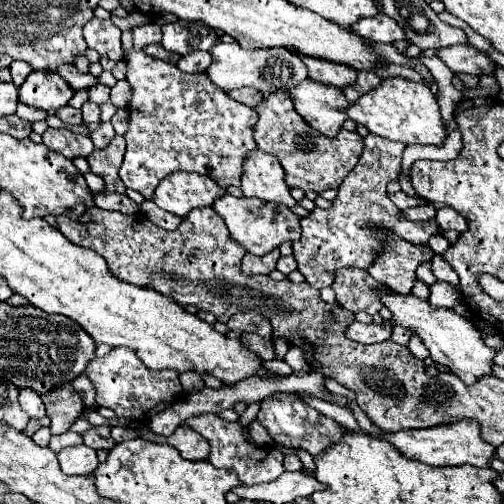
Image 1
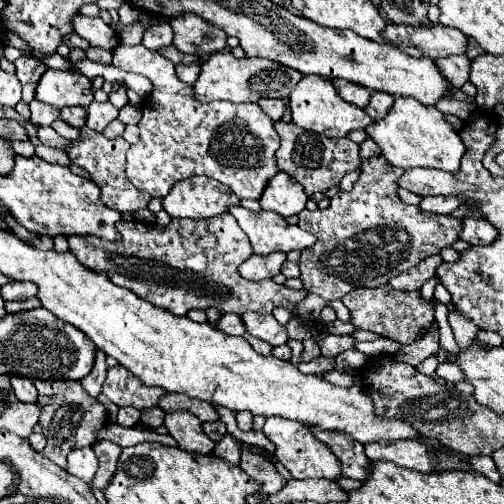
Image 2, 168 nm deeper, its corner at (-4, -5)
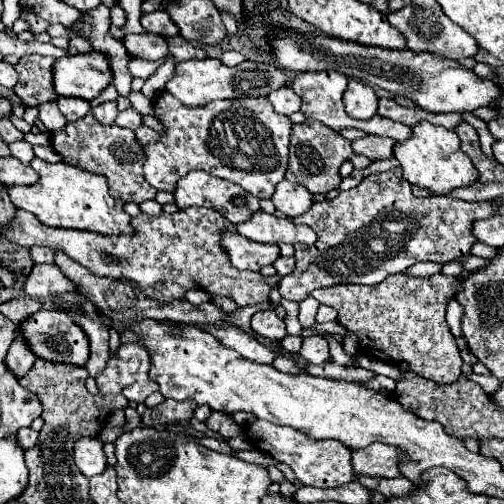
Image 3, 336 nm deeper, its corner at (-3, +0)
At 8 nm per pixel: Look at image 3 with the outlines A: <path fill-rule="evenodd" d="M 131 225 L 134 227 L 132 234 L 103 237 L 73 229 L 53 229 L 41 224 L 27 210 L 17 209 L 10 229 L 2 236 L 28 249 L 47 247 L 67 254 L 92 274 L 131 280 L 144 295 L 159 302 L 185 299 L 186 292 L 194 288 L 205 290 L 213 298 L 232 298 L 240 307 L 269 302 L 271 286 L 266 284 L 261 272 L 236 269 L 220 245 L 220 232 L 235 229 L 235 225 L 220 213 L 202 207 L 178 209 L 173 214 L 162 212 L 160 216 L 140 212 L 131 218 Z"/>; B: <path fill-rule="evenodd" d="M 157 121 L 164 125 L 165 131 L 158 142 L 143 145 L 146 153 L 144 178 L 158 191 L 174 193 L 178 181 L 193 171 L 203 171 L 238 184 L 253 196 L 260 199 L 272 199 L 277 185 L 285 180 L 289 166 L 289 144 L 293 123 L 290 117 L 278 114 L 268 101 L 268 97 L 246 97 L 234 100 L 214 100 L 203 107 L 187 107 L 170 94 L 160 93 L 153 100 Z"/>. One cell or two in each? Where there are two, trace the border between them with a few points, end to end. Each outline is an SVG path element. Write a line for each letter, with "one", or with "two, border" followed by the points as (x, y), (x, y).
A: one
B: one

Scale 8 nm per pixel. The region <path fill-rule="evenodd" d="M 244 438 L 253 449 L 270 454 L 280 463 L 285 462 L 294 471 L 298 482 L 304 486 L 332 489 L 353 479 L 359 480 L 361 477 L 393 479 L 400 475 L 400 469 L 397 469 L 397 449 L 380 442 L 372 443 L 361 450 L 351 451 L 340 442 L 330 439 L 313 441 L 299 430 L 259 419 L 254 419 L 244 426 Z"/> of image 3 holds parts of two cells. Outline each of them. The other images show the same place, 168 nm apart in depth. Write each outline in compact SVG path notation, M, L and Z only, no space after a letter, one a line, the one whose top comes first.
M254 419L244 426L244 438L249 441L253 449L270 454L280 463L285 462L294 471L298 482L304 486L332 489L353 480L353 473L350 472L352 451L340 442L330 439L313 441L299 430L259 419Z
M376 442L364 449L352 451L350 472L353 473L353 479L357 480L361 477L393 479L400 475L397 463L397 449Z

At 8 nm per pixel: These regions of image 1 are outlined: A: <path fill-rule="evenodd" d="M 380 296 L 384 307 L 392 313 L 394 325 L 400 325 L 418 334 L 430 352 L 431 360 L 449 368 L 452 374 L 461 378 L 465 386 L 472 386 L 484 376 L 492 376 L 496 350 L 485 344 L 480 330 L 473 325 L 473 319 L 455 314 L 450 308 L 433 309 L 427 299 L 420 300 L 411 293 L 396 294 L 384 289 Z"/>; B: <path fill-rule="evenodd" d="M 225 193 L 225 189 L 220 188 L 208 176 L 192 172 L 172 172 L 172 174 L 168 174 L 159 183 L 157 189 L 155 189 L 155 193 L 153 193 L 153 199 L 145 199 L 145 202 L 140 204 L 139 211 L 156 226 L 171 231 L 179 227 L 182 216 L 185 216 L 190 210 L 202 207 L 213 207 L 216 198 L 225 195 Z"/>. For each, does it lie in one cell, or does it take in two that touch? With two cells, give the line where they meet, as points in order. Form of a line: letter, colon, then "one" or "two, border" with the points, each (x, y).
A: one
B: two, border (152, 199), (159, 207), (181, 217)

